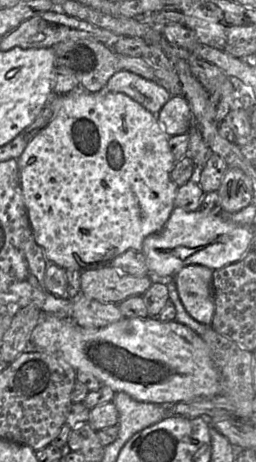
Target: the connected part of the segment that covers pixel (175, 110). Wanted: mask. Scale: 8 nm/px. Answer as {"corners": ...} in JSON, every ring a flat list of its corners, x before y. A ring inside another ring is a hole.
{"corners":[[183,95,172,96,157,119,169,137,188,132,193,124,190,104]]}

